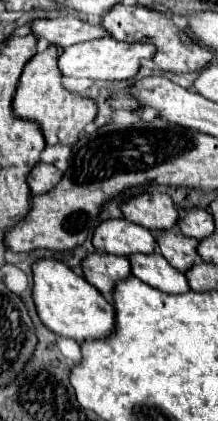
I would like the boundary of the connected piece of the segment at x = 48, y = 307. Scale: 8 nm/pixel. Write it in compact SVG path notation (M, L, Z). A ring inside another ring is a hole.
M38 259L32 265L32 273L34 273L32 299L36 303L40 321L50 331L62 337L70 337L78 343L86 339L102 339L110 335L110 329L114 329L112 303L106 301L90 283L86 283L70 267L66 267L56 259Z

